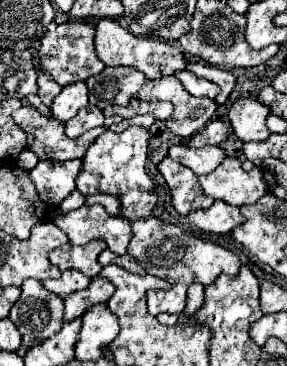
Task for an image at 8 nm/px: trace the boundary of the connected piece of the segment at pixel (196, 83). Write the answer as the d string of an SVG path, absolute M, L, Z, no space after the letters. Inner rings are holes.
M185 69L185 71L177 71L175 77L177 77L177 79L183 83L183 87L185 87L191 95L195 95L195 97L215 99L217 93L219 93L219 87L217 87L215 83L209 83L209 81L193 75L193 73L187 71L187 69Z

